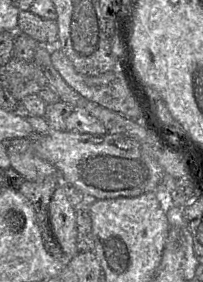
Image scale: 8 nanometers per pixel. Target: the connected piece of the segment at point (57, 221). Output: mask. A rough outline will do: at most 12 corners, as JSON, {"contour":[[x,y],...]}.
{"contour":[[61,183],[49,219],[64,257],[79,252],[75,208]]}

